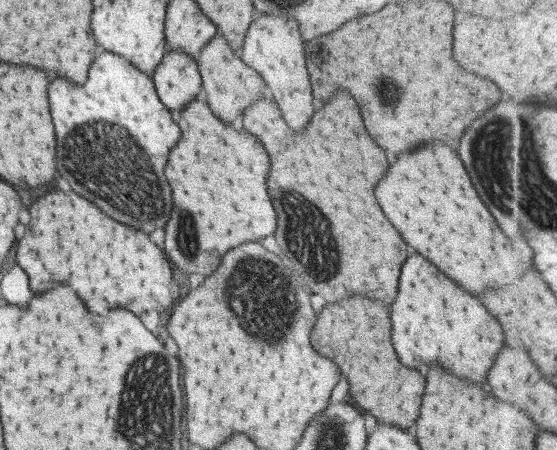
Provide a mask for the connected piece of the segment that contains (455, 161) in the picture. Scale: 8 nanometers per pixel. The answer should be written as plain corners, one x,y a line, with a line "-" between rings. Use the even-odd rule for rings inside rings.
428,143
426,147
400,155
384,179
380,179
376,197
384,215
400,231
402,239
424,259
438,265
456,285
474,295
484,293
486,289
504,287
514,279
520,279
522,283
524,275
534,267
536,253
528,245
528,239
510,239
500,231
472,187
460,157
448,145
-
432,191
438,195
440,203
454,201
458,205
430,205

